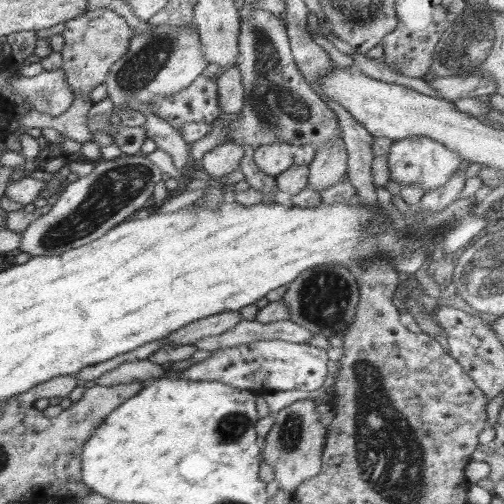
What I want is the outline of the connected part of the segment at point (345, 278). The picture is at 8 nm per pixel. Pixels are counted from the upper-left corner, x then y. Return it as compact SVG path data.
M319 265L311 267L287 286L282 301L289 310L289 319L300 324L312 335L324 335L326 338L337 336L343 338L348 327L354 322L359 301L359 281L354 278L352 271L340 265Z

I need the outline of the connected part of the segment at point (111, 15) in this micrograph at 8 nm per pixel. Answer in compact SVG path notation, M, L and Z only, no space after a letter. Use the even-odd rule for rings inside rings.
M108 8L86 11L78 18L67 20L64 26L61 69L73 94L88 97L96 86L105 82L110 67L126 54L134 31L117 12Z

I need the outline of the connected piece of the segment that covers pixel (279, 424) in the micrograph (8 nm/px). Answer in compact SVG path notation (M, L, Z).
M312 399L297 400L274 414L275 423L265 438L261 456L274 471L274 481L279 490L296 491L306 480L318 476L325 445L326 426L320 423L316 405Z

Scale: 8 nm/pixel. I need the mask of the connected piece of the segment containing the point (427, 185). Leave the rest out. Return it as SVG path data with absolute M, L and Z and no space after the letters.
M413 136L409 139L395 140L388 155L391 180L398 182L401 186L419 184L424 192L430 192L445 185L458 170L462 161L457 152L427 136Z

